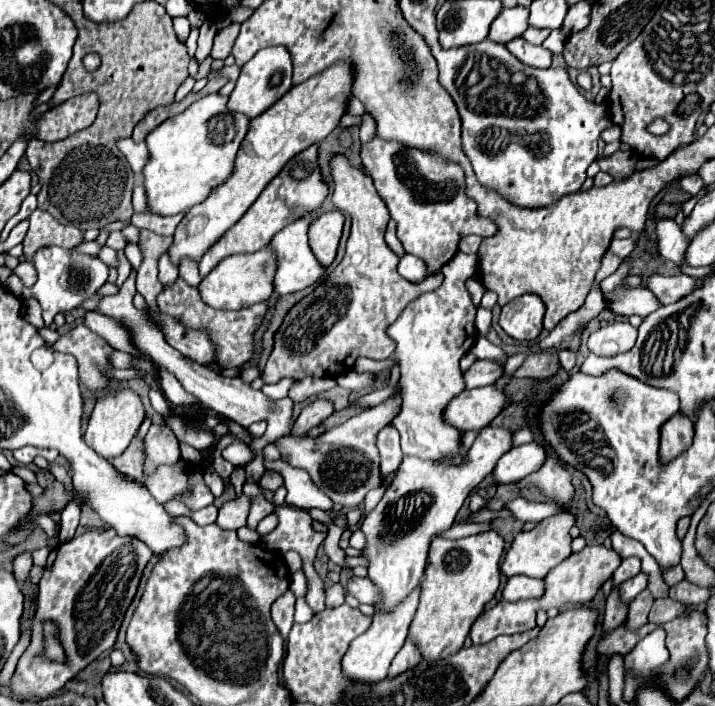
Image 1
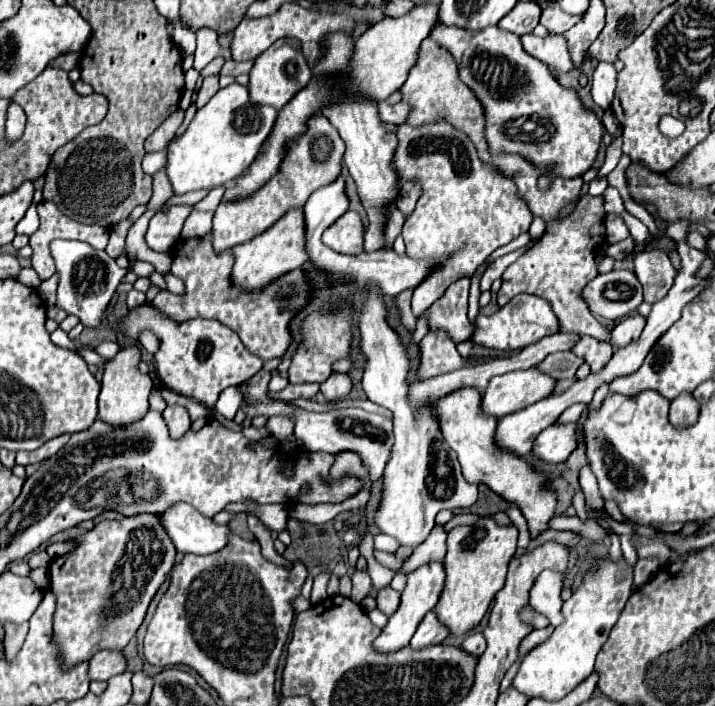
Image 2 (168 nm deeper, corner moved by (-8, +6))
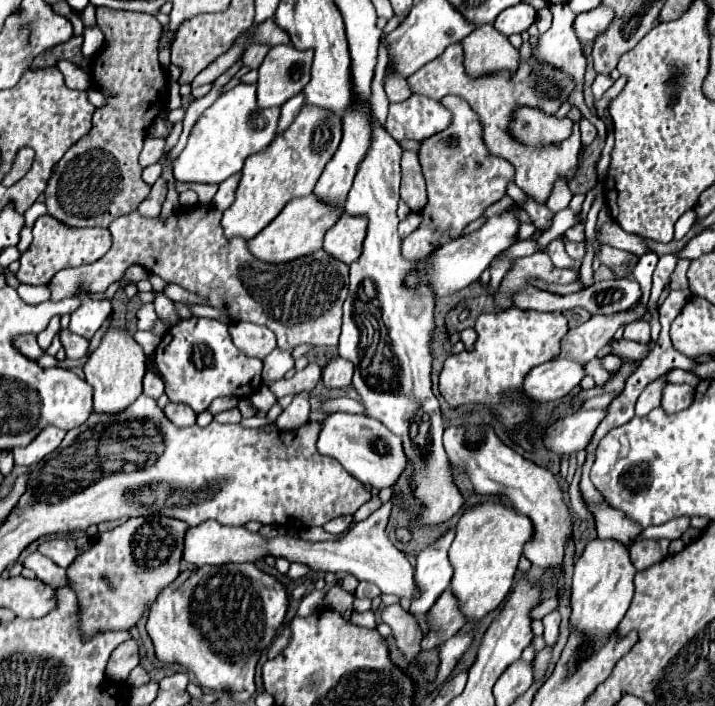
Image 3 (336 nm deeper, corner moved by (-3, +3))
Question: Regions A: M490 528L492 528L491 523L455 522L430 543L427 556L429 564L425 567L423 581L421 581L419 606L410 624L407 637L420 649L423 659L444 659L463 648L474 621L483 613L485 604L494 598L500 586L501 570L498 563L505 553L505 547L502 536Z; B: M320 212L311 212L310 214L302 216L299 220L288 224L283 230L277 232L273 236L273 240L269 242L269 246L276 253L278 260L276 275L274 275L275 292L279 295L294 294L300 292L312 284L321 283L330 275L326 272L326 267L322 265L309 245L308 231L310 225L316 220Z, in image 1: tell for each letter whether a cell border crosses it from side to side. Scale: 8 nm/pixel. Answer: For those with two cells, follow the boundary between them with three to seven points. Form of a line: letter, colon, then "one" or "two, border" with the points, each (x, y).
A: two, border (490, 529), (459, 538), (438, 536)
B: one

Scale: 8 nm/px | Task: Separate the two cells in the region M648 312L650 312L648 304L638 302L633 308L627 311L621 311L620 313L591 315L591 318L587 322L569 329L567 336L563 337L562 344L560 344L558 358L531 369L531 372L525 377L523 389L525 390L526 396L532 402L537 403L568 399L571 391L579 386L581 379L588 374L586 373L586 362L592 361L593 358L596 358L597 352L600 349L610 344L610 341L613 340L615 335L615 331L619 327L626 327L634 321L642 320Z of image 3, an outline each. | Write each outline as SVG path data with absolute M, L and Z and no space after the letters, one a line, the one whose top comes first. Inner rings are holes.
M636 303L636 306L611 315L591 315L587 322L569 329L560 344L558 357L572 361L588 362L596 358L597 352L610 344L615 331L634 321L640 321L650 312L648 304Z
M558 357L531 369L525 377L523 389L532 402L568 399L571 391L579 386L587 374L586 362Z

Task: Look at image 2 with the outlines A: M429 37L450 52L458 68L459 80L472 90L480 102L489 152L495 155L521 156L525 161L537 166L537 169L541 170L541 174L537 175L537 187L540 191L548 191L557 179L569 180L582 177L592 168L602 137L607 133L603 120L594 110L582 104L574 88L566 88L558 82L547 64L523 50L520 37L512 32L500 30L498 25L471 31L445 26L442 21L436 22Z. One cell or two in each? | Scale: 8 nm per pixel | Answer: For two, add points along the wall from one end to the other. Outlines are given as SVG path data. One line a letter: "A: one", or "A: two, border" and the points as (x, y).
A: one

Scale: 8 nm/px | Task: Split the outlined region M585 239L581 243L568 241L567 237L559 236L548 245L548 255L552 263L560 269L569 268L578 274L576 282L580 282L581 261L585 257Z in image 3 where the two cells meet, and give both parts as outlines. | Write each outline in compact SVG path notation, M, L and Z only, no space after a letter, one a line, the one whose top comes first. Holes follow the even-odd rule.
M562 236L556 237L556 239L553 239L553 241L549 243L549 258L558 268L569 268L569 270L576 272L576 274L578 274L576 282L580 282L579 274L581 273L581 262L576 261L576 259L571 259L571 257L567 255L563 243L564 242Z
M563 236L563 245L565 248L565 252L571 259L576 259L576 261L581 262L583 258L585 257L585 248L586 248L586 242L585 239L581 243L573 243L571 241L568 241L567 237Z

